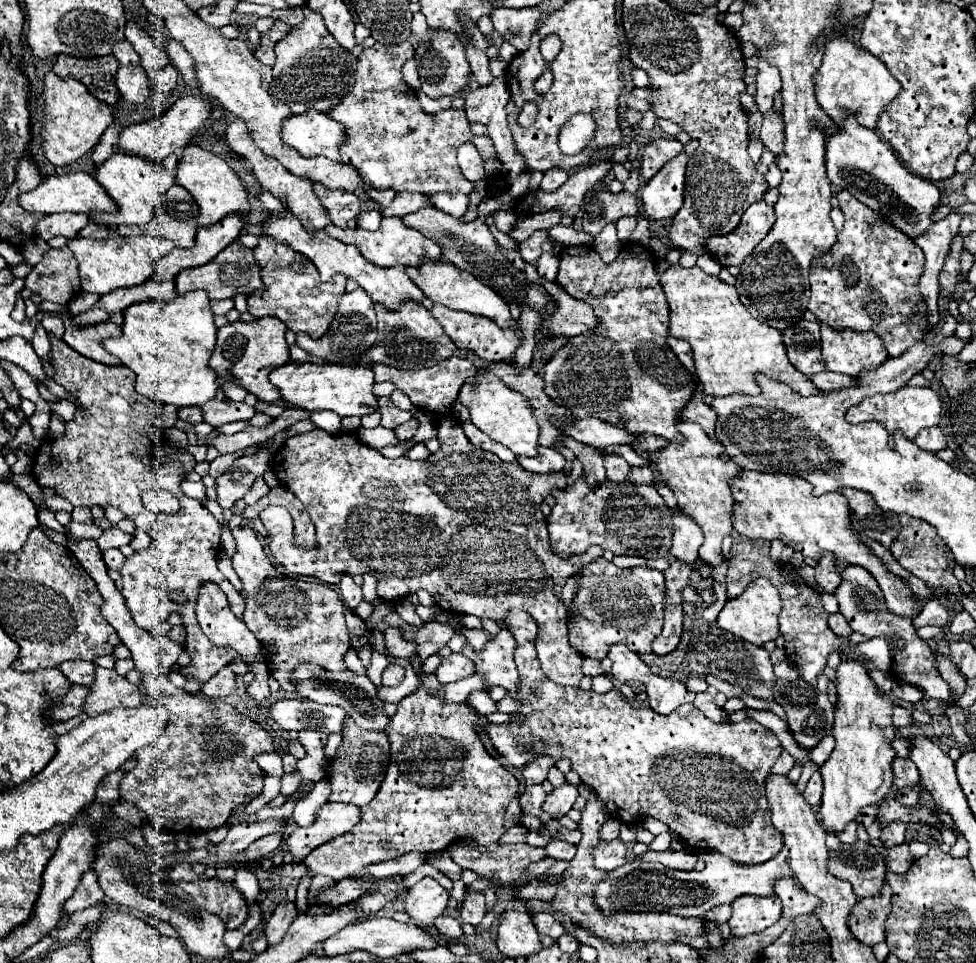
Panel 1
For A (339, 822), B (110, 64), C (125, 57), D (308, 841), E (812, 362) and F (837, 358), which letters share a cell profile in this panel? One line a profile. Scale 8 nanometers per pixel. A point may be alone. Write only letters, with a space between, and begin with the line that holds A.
A D
B
C
E
F

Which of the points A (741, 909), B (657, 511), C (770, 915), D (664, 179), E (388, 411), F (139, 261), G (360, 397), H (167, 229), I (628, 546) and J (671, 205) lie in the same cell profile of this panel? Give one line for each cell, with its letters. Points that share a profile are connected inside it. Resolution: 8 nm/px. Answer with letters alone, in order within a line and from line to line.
A C
B I
D J
E
F
G
H

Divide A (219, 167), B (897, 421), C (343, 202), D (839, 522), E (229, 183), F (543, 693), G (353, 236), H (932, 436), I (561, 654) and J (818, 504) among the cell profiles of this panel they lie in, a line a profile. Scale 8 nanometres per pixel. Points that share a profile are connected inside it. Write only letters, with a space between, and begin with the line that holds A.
A E
B
C
D J
F
G
H
I

